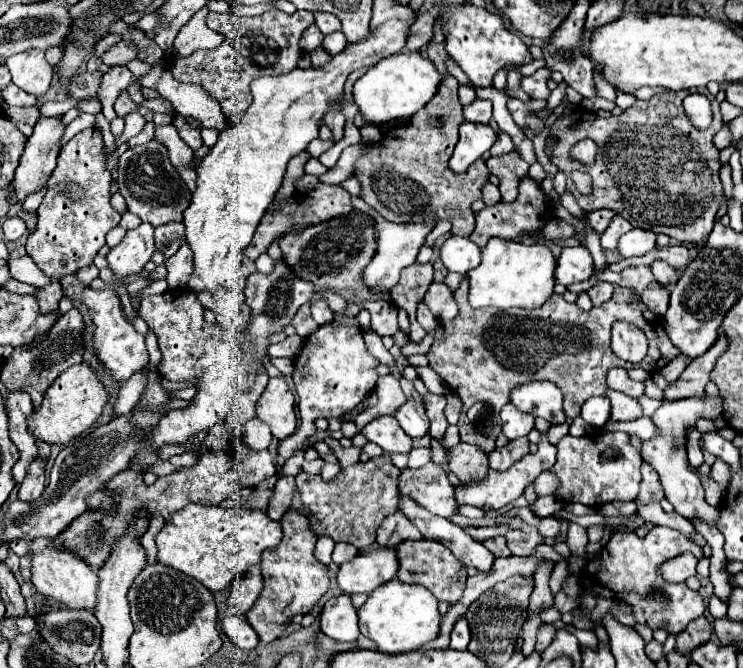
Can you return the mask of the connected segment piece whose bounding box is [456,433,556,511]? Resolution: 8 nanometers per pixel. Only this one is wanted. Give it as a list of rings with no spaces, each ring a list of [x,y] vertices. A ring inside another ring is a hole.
[[[542,433],[540,435],[540,441],[538,441],[538,453],[527,454],[522,458],[522,461],[516,462],[506,471],[498,473],[498,471],[490,471],[490,475],[484,479],[484,481],[474,481],[472,485],[458,485],[456,487],[456,501],[458,505],[460,503],[468,503],[468,505],[474,505],[474,507],[480,507],[484,511],[498,511],[502,507],[506,507],[508,503],[512,503],[514,499],[518,499],[524,489],[542,473],[542,471],[548,471],[556,461],[556,447],[548,443],[546,435]]]

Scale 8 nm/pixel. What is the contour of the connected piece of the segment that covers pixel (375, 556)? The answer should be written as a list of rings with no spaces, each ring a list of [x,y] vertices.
[[[394,547],[368,549],[352,561],[340,565],[338,585],[344,593],[372,593],[376,587],[394,579],[398,573],[398,555]]]

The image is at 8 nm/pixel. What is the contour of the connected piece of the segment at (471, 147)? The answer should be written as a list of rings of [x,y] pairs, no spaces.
[[[464,121],[460,125],[460,141],[450,159],[450,169],[456,173],[464,173],[476,159],[480,159],[496,141],[496,133],[492,127],[482,123]]]

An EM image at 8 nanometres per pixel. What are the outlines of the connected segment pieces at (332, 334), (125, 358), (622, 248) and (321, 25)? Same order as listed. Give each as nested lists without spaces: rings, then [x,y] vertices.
[[[330,321],[322,325],[316,333],[312,333],[306,339],[304,347],[300,349],[298,357],[294,359],[294,373],[292,373],[292,381],[300,397],[298,409],[302,415],[302,423],[296,433],[296,441],[292,439],[280,441],[278,457],[286,461],[296,449],[304,447],[306,437],[316,431],[314,421],[318,417],[340,417],[346,411],[354,409],[364,397],[368,397],[378,381],[376,365],[378,361],[364,347],[362,327]]]
[[[104,285],[102,289],[92,289],[92,287],[84,289],[80,293],[80,303],[86,305],[86,309],[90,311],[92,321],[96,325],[96,329],[94,329],[94,355],[98,357],[102,367],[110,371],[112,379],[118,385],[124,385],[134,373],[138,373],[140,369],[144,369],[144,365],[148,365],[148,351],[144,345],[144,335],[138,333],[130,325],[130,321],[126,319],[120,295],[118,295],[114,285]]]
[[[632,229],[620,237],[616,249],[622,257],[644,255],[644,253],[656,249],[656,235],[650,231],[644,231],[644,229]]]
[[[314,13],[314,23],[318,25],[318,29],[328,35],[328,33],[334,33],[340,29],[340,21],[332,15],[332,13]]]

